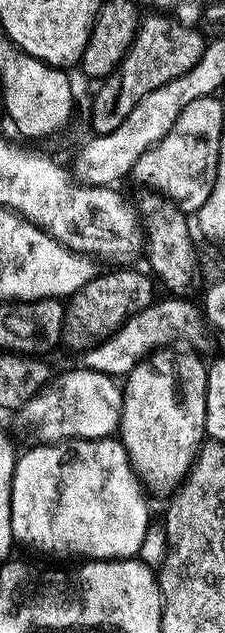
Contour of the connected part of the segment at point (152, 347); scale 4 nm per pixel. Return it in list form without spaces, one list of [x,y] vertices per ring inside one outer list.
[[[188,299],[170,300],[172,301],[155,300],[148,307],[144,307],[140,312],[130,316],[108,340],[100,342],[95,349],[85,350],[85,368],[91,369],[93,365],[98,365],[96,372],[106,373],[118,379],[134,370],[142,358],[149,357],[151,353],[163,347],[182,343],[178,341],[187,341],[190,344],[187,346],[194,351],[204,347],[202,332],[208,326],[199,306],[197,304],[194,306],[192,302],[186,301]]]

